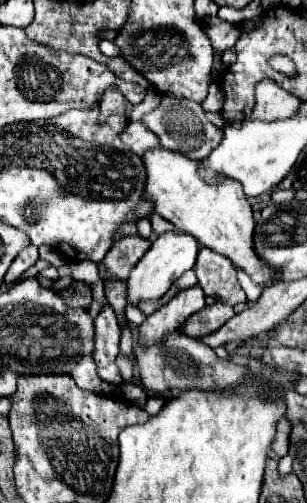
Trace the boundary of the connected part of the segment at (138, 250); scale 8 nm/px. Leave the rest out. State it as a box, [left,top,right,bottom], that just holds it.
[99,234,151,280]

